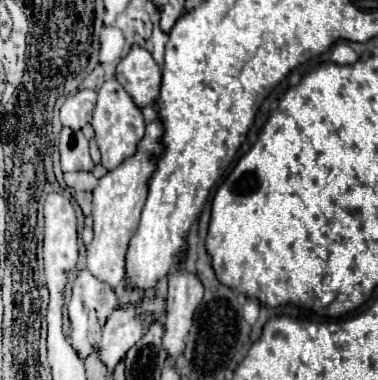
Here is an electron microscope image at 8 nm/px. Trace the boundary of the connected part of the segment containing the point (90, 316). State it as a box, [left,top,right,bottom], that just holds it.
[67,268,119,360]

